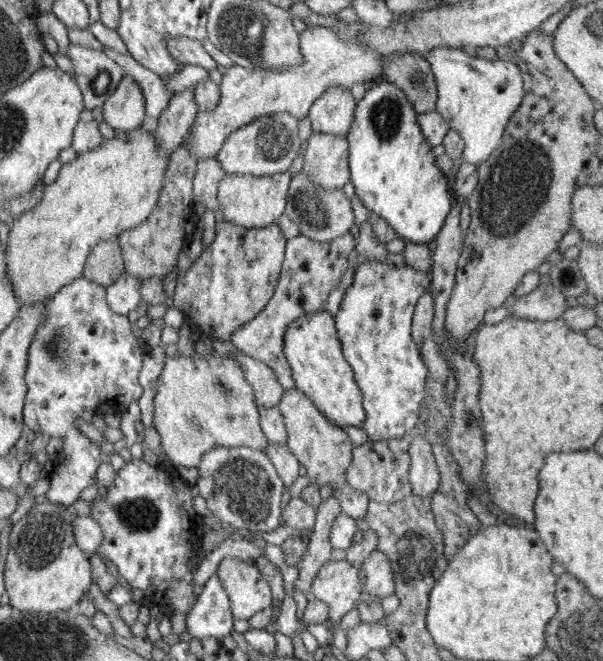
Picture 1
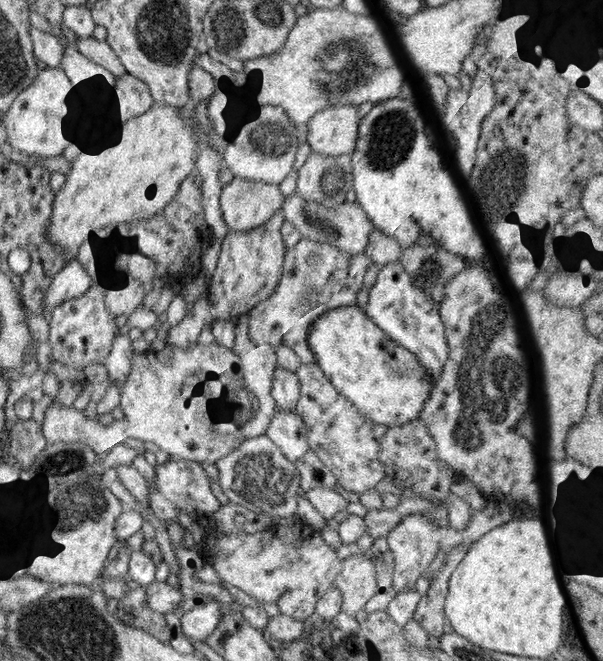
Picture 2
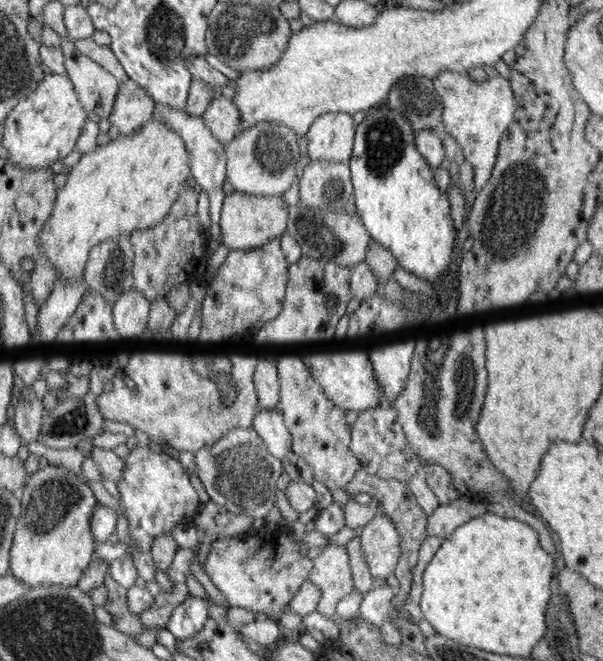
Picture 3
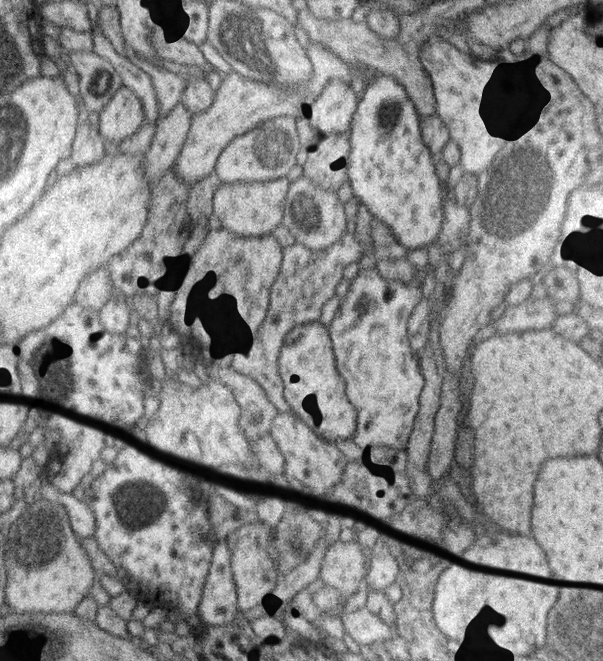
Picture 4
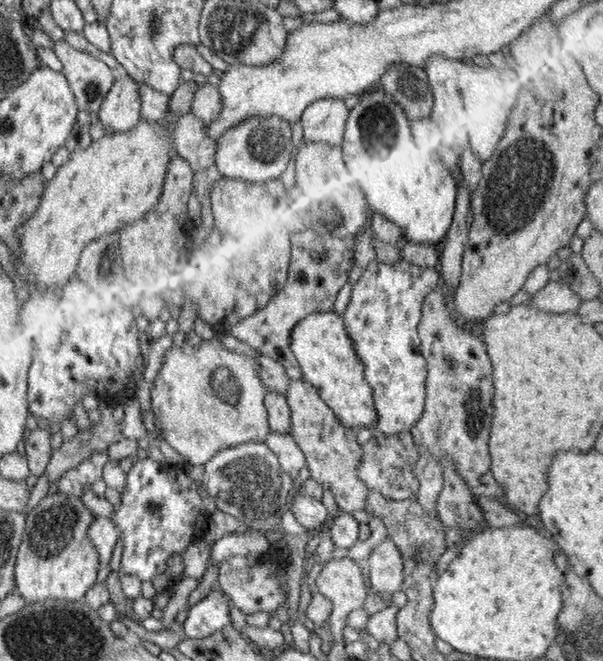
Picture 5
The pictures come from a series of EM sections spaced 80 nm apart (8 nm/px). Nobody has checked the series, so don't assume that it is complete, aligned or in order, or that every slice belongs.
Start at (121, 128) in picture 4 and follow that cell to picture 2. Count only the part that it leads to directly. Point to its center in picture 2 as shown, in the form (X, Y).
(130, 99)

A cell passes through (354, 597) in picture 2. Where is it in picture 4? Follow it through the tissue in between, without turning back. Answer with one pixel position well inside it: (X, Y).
(343, 569)

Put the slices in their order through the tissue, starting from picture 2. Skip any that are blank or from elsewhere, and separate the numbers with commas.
2, 3, 5, 1, 4

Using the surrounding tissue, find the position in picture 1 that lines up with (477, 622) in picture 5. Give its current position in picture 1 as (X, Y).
(471, 625)

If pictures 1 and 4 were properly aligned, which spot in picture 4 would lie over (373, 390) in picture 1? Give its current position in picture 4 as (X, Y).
(369, 403)

